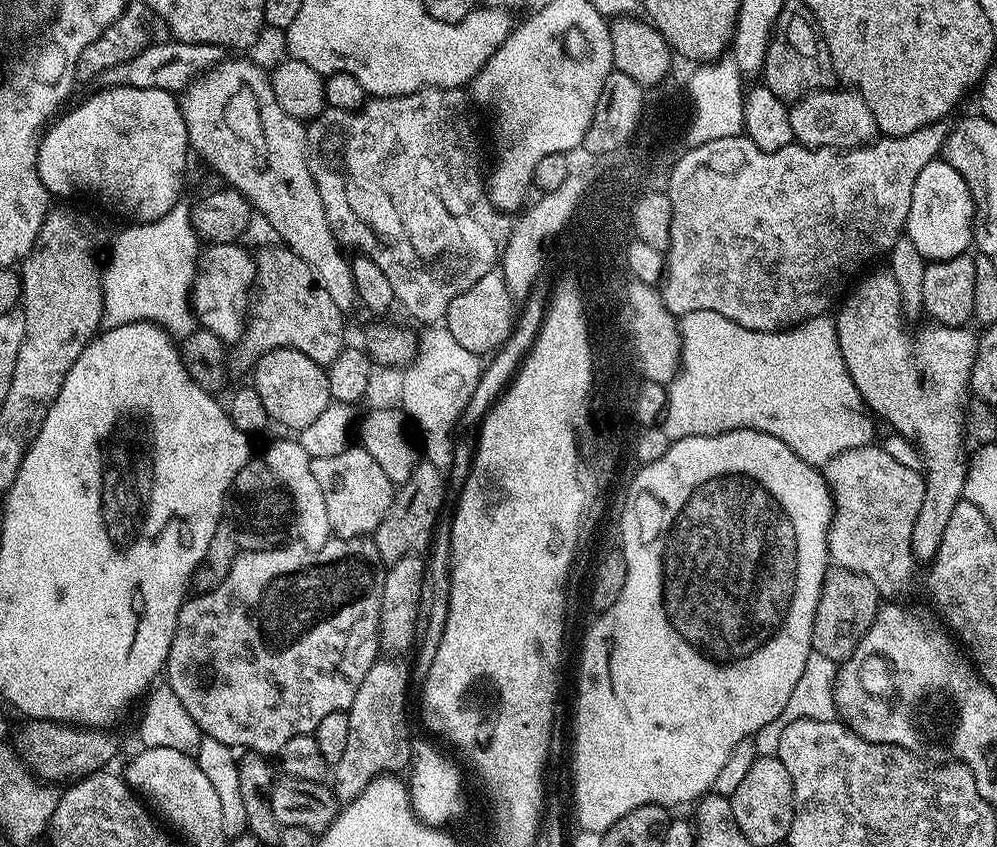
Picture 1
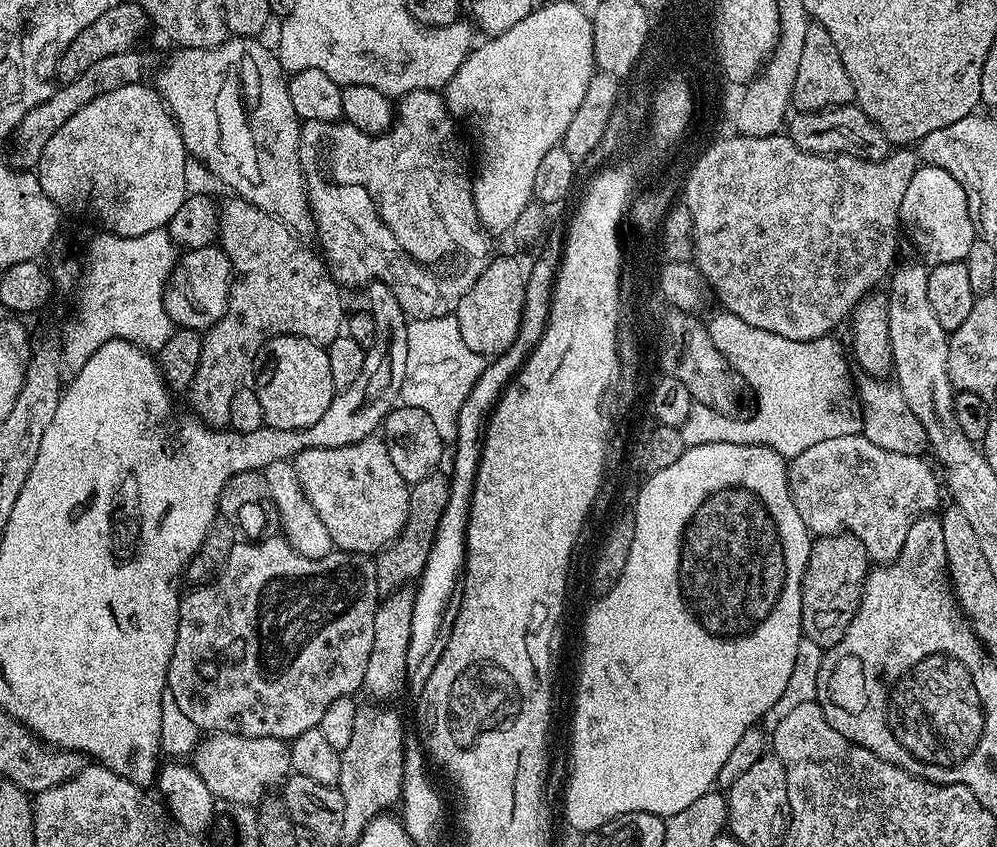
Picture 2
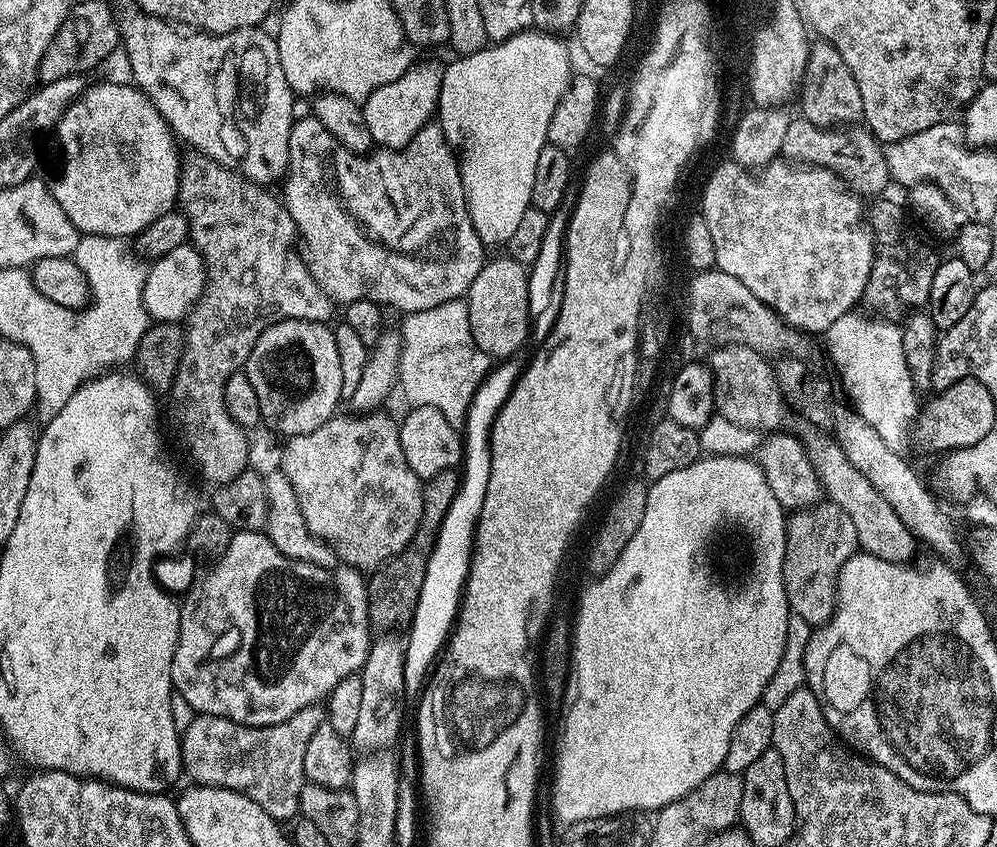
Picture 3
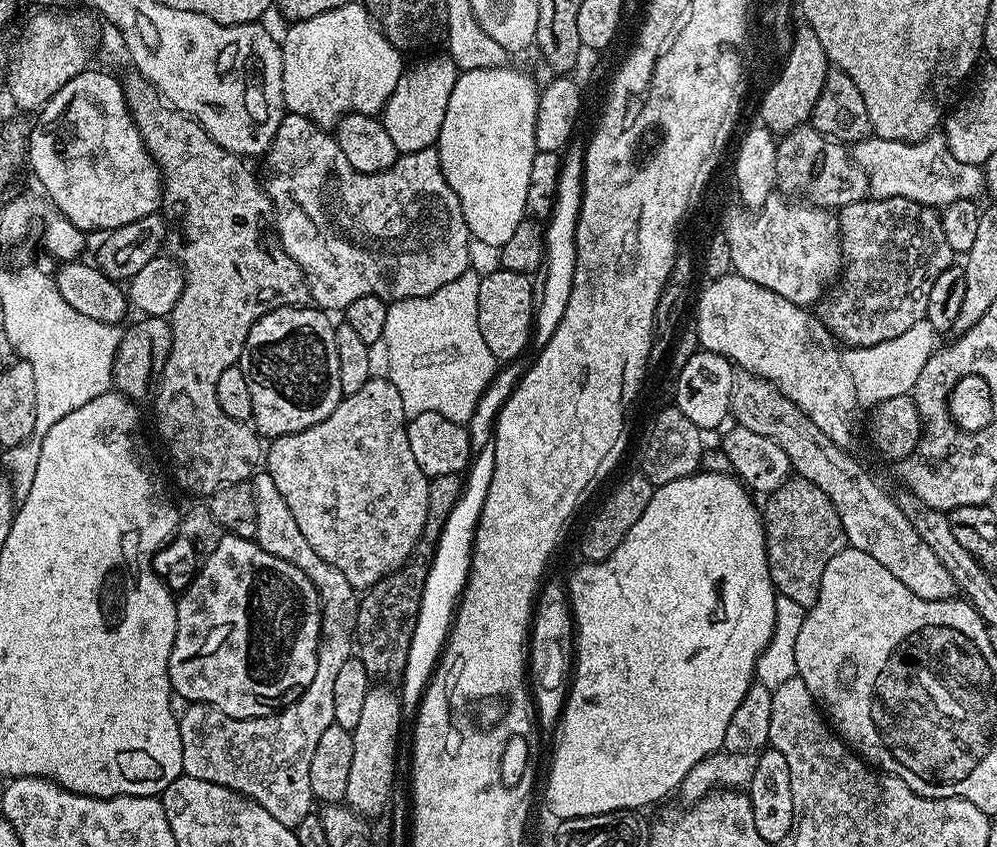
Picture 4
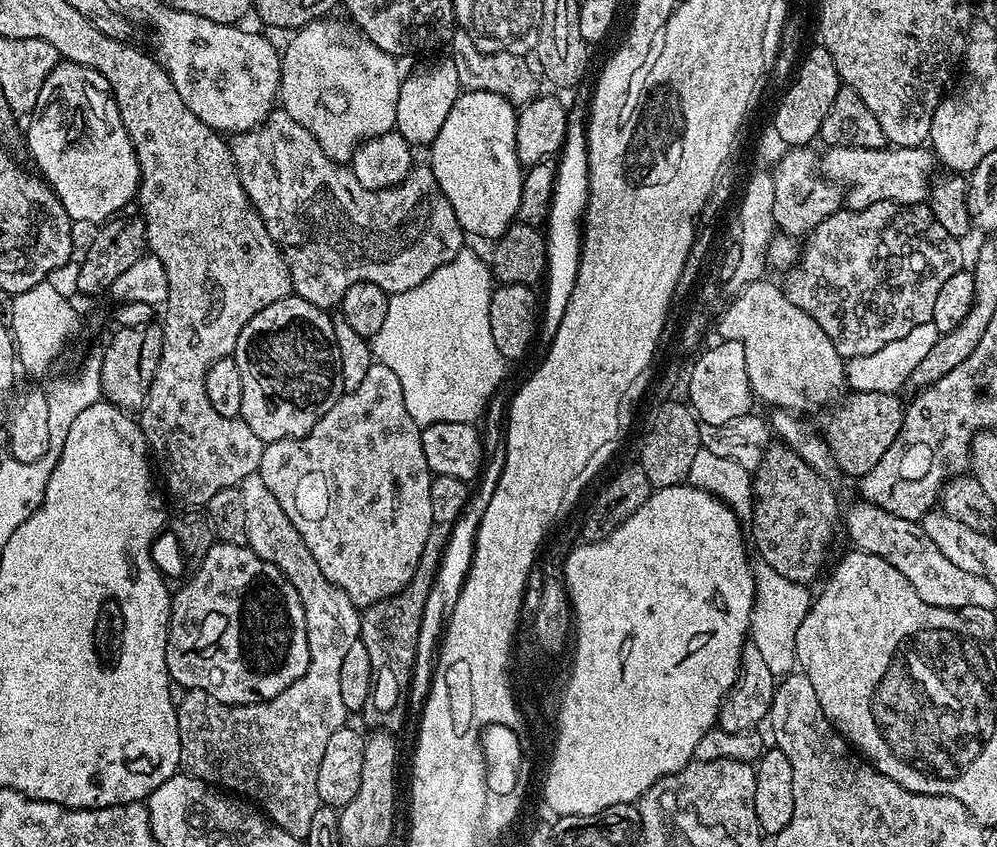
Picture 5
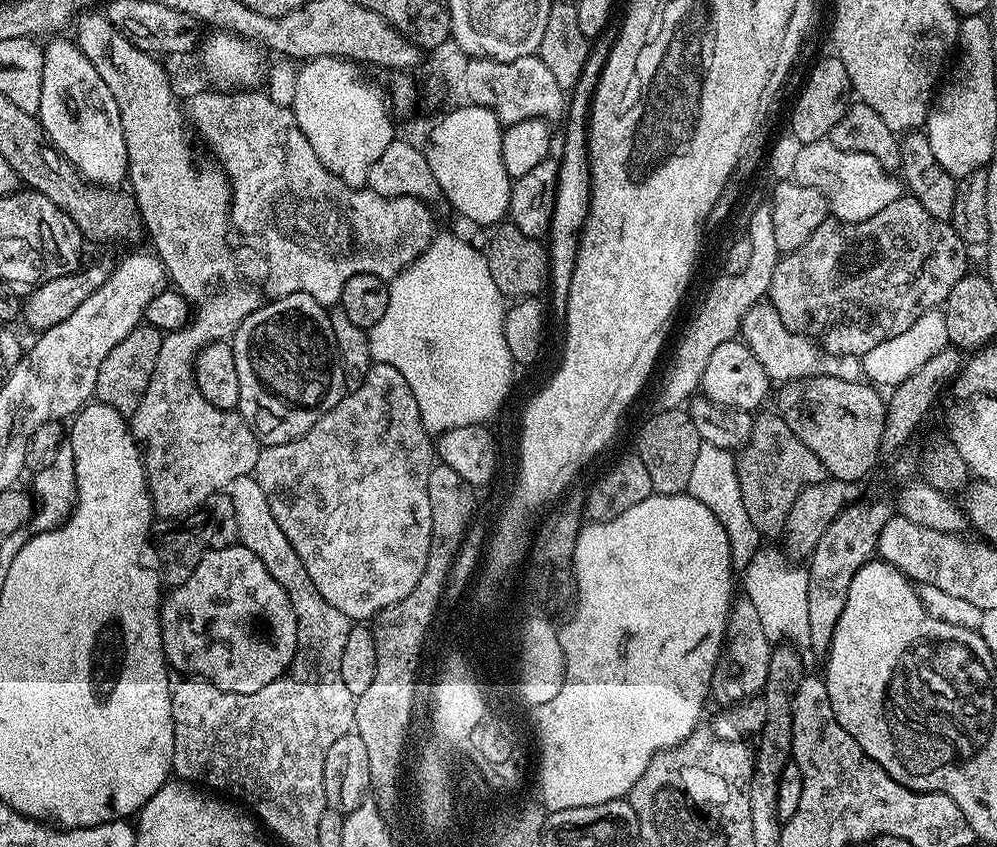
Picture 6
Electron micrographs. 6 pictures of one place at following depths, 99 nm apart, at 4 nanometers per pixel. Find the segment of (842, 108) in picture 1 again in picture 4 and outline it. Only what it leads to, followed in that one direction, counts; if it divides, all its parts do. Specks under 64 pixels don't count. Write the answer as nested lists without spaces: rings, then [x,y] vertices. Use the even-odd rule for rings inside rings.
[[[801,126],[779,137],[776,146],[776,179],[779,191],[784,191],[781,193],[785,197],[799,198],[803,203],[811,204],[813,208],[839,210],[869,195],[866,174],[852,159],[851,151],[841,141],[823,136],[817,128],[811,126]]]

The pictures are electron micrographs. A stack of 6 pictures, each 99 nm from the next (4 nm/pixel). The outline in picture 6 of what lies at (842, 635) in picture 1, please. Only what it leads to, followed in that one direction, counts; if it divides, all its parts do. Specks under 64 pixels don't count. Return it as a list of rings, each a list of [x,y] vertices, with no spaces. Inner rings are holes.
[[[775,411],[763,412],[753,419],[748,443],[739,449],[736,456],[738,482],[741,484],[743,505],[761,537],[780,538],[786,531],[788,515],[801,490],[811,484],[824,483],[826,473],[814,450],[810,450],[794,430],[790,430],[783,416]]]

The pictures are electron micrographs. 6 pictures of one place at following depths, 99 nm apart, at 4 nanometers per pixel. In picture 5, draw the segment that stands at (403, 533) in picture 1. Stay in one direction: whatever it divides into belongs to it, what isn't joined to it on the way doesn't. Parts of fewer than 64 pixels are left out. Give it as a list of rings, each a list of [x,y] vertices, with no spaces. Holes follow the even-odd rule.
[[[433,475],[430,486],[430,538],[426,538],[426,550],[422,550],[422,558],[418,562],[418,570],[414,570],[414,578],[398,594],[390,598],[382,598],[382,602],[374,602],[360,613],[360,640],[370,654],[370,670],[372,671],[372,689],[366,702],[362,719],[376,730],[396,730],[404,724],[408,690],[412,672],[416,669],[416,651],[418,650],[418,634],[422,630],[422,614],[426,606],[426,598],[430,598],[430,590],[436,581],[436,571],[440,569],[440,559],[444,547],[452,533],[454,522],[462,514],[468,504],[470,488],[465,481],[449,476]]]

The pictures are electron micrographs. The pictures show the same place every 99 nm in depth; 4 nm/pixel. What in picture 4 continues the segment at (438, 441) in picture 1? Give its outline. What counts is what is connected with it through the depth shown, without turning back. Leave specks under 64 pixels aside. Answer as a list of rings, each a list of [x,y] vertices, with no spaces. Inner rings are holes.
[[[463,272],[461,276],[454,278],[454,282],[434,290],[434,294],[389,303],[382,341],[382,348],[388,351],[386,376],[394,382],[394,386],[398,386],[398,394],[402,394],[402,406],[409,417],[433,412],[442,414],[442,418],[450,418],[450,422],[467,425],[498,371],[497,358],[490,354],[490,346],[486,346],[482,330],[478,330],[480,276],[474,272]]]

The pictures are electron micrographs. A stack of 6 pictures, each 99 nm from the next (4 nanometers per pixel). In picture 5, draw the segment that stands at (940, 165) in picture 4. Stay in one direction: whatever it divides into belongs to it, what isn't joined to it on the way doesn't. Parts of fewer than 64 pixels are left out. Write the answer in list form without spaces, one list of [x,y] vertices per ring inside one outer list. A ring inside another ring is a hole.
[[[838,146],[828,148],[825,156],[818,160],[818,168],[824,177],[834,184],[839,184],[846,189],[846,204],[849,209],[874,206],[874,202],[892,200],[896,204],[924,204],[930,191],[930,181],[933,179],[932,164],[934,156],[927,147],[898,148],[885,146],[882,148],[854,148],[852,146]]]

